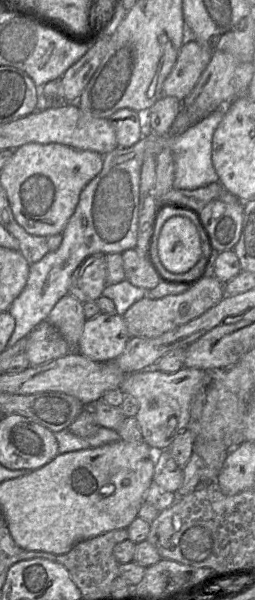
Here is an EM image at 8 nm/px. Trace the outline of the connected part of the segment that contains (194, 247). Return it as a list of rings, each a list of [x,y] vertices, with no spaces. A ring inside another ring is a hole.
[[[186,217],[169,218],[161,228],[157,250],[160,263],[165,270],[165,272],[161,272],[164,276],[184,275],[184,272],[190,270],[201,256],[200,237],[194,224]]]

